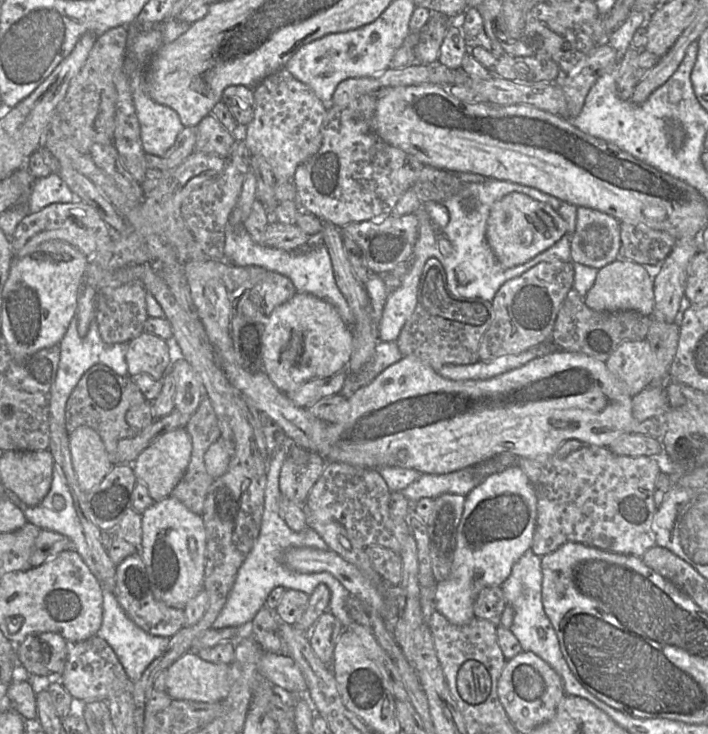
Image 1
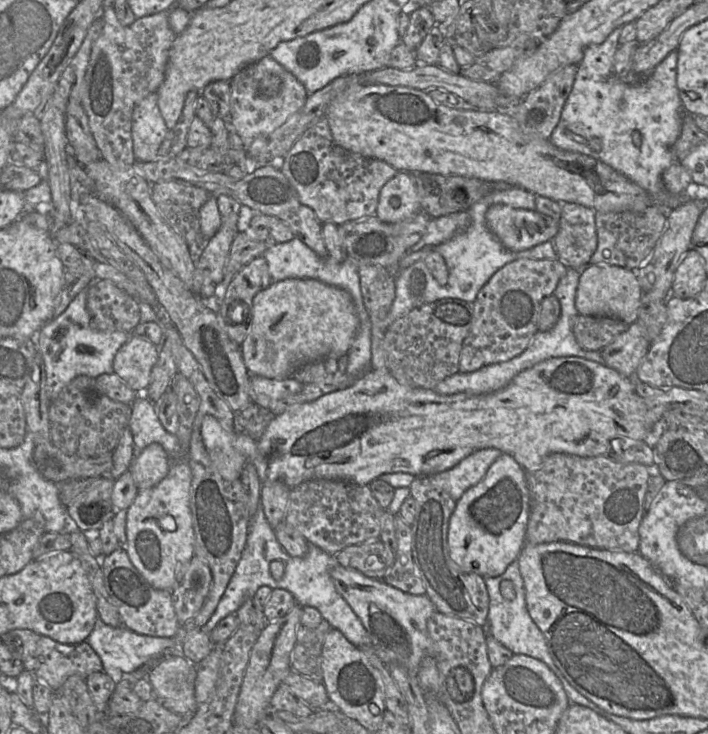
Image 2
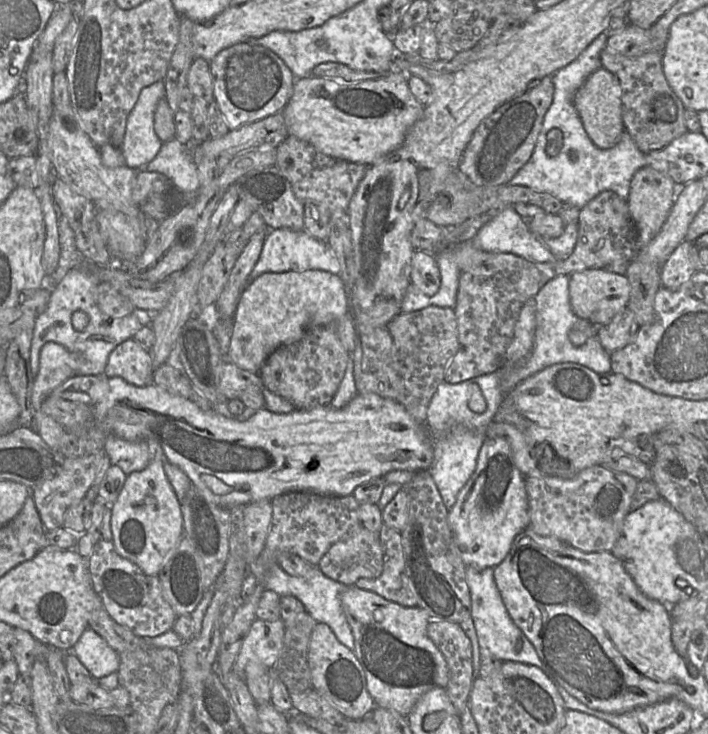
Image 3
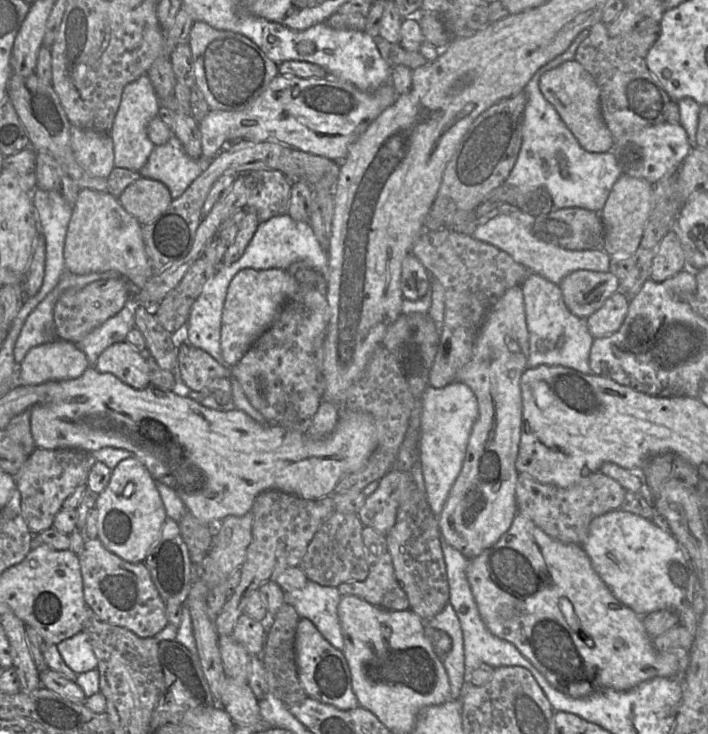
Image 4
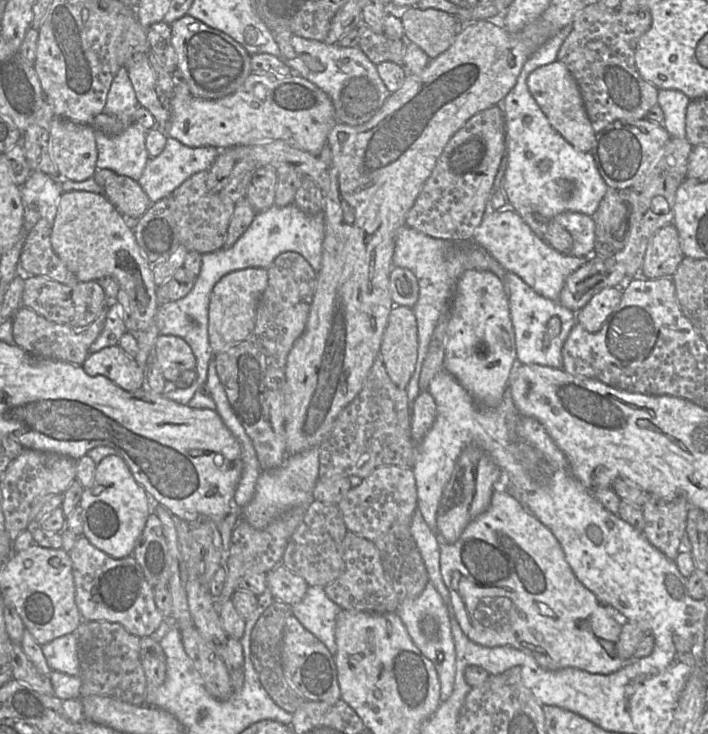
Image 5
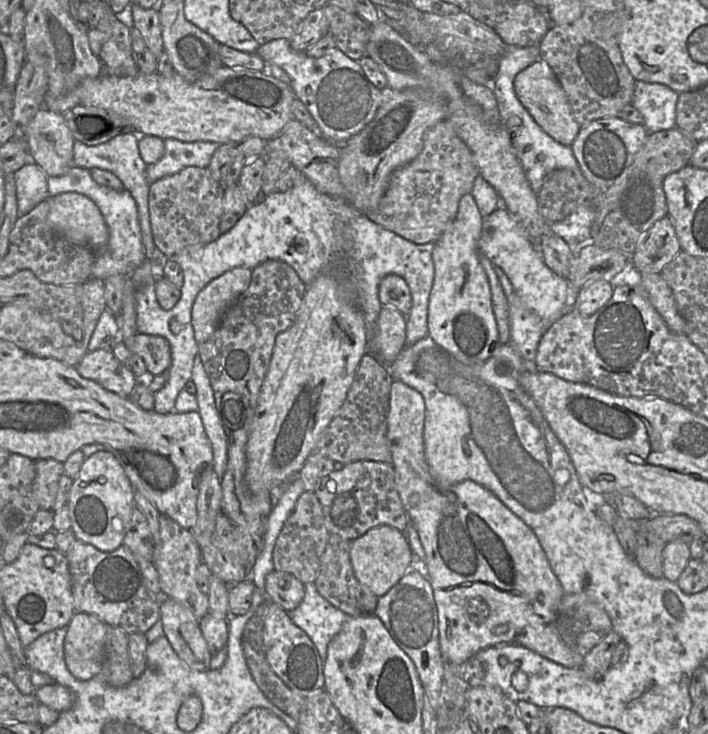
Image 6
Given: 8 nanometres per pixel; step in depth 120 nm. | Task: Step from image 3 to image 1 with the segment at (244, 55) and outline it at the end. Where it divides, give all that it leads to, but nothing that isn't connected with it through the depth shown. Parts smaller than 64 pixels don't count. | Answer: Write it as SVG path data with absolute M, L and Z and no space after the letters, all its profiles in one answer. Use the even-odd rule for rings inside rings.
M286 68L278 70L277 72L269 75L268 77L263 79L260 83L258 83L253 88L253 96L254 96L254 107L253 107L254 117L253 120L247 126L242 127L243 143L252 156L260 156L270 165L273 173L275 174L276 181L277 179L292 180L298 165L300 165L306 159L314 155L321 146L322 142L321 130L327 112L327 105L325 105L321 100L319 100L319 98L313 93L313 91L307 85L296 79Z

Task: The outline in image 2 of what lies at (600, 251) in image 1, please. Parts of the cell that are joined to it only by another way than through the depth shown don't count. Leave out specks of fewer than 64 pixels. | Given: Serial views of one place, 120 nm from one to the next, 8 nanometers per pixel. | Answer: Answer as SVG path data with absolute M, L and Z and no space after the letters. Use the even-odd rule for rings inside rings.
M562 203L559 230L552 243L558 260L567 267L582 269L589 265L597 248L596 211L578 203Z

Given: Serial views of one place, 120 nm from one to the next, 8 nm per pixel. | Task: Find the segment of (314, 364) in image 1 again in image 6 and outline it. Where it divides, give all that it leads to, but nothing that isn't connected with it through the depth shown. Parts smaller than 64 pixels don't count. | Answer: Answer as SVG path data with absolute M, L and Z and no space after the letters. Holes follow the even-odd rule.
M236 267L212 280L198 293L191 312L198 344L212 336L224 312L250 285L251 277L252 269Z

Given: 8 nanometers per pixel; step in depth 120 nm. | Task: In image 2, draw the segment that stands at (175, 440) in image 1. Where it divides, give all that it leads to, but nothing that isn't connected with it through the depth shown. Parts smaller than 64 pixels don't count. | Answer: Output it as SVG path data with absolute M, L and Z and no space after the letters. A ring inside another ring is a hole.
M151 443L135 454L130 466L135 483L139 489L154 487L168 474L172 460L163 446Z

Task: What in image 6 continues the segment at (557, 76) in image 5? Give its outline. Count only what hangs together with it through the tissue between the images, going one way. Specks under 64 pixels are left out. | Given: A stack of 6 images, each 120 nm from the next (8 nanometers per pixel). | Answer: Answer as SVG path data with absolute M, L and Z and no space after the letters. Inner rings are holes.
M539 58L520 71L514 79L514 90L522 105L549 136L567 146L573 143L581 125L575 120L566 93L547 62Z

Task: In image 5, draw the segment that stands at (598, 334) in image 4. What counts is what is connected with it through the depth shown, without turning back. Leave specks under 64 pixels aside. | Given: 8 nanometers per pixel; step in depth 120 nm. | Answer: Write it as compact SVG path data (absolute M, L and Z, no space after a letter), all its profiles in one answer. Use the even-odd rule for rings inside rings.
M619 287L604 288L576 313L578 323L591 333L599 331L621 298L622 290Z

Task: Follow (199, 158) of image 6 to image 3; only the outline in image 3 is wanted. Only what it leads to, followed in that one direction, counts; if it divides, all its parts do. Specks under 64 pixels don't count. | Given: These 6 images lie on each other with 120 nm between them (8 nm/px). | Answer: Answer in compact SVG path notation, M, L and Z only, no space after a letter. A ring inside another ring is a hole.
M176 137L163 142L155 158L144 167L148 171L165 175L172 185L185 196L185 202L191 201L200 188L198 170L188 149L189 146L182 144Z

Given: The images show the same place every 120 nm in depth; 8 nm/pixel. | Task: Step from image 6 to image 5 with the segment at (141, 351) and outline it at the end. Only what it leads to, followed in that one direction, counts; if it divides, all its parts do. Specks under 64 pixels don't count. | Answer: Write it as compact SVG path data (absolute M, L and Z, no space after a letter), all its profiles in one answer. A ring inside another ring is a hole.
M162 335L155 343L155 360L168 382L174 382L185 371L195 370L196 358L189 344L174 335Z

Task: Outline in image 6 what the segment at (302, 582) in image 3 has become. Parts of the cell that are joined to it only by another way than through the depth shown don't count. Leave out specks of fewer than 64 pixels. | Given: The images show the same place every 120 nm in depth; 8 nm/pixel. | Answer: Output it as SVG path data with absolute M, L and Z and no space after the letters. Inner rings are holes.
M313 583L305 584L301 603L288 615L310 637L323 661L330 641L351 618L326 600Z

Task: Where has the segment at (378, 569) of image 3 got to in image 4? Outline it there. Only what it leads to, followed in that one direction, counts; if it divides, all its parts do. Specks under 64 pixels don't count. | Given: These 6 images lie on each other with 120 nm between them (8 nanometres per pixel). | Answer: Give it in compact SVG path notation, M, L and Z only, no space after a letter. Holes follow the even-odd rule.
M336 511L311 540L299 563L307 579L322 586L337 587L344 582L363 581L369 574L365 560L362 531L364 525L357 515Z

